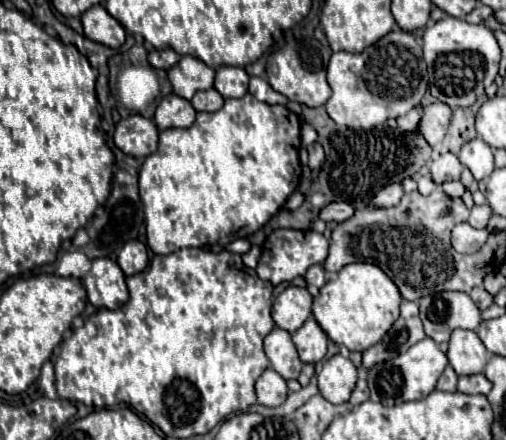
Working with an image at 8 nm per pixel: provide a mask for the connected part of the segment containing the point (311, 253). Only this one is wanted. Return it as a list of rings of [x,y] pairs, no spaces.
[[[284,228],[274,230],[262,248],[262,256],[258,260],[256,274],[262,280],[268,280],[272,286],[276,286],[280,282],[290,282],[296,276],[304,276],[308,266],[322,264],[328,256],[328,249],[329,240],[314,230],[284,230]]]

